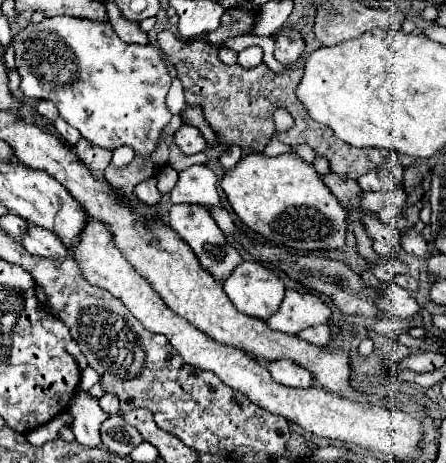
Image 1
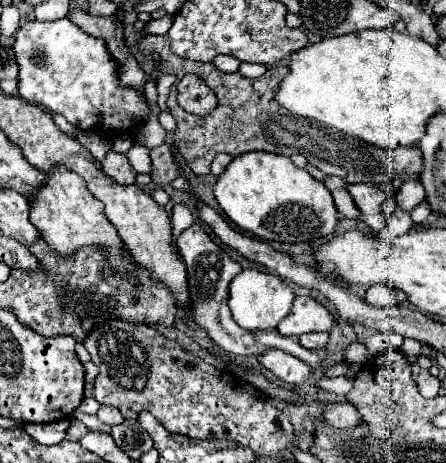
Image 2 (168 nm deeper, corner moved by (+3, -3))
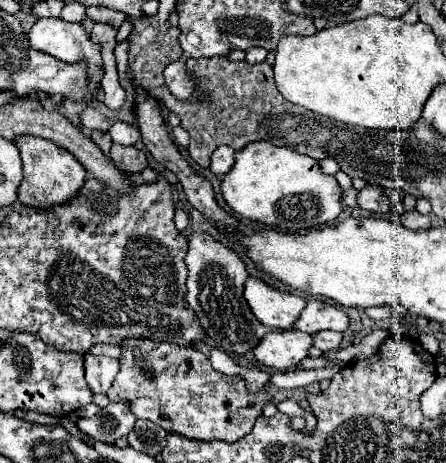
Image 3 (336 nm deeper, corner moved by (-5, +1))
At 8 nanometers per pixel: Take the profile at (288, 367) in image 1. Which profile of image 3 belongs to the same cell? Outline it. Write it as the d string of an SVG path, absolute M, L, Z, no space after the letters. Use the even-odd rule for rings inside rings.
M270 331L260 345L254 349L256 361L268 369L288 371L294 369L306 355L312 345L312 335L298 331Z

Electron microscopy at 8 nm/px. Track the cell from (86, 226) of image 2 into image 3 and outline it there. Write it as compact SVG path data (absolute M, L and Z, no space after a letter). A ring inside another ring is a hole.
M30 135L18 137L14 143L20 149L20 157L24 165L24 179L18 189L18 199L22 205L48 211L52 207L66 203L68 199L74 199L74 195L80 193L80 189L86 183L86 169L82 169L82 165L70 151L54 145L48 139L30 137Z

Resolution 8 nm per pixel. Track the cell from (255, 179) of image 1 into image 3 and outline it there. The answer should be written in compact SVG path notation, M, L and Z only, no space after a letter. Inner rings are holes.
M250 143L236 151L236 163L222 179L222 195L238 215L280 231L320 227L342 213L338 181L324 175L316 159L272 143Z

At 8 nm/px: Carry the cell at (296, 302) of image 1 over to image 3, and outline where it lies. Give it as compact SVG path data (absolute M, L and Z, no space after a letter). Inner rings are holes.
M308 299L306 309L300 313L300 317L292 325L292 329L302 331L302 333L310 333L310 335L324 331L324 329L344 333L348 329L348 315L340 307L334 307L326 301Z

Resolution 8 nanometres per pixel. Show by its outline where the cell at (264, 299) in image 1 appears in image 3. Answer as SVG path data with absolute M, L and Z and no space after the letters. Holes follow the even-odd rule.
M248 277L244 285L244 299L254 317L268 329L290 329L306 307L306 299L288 291L280 291L258 277Z

